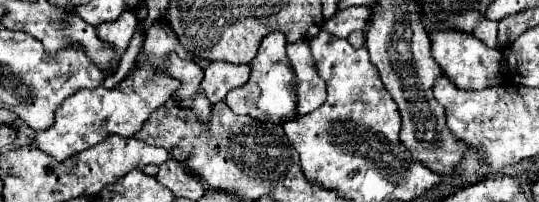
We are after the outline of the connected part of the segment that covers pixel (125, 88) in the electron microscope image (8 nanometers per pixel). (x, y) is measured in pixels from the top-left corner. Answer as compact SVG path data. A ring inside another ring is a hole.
M153 20L153 24L149 28L145 28L145 40L143 40L143 58L145 62L137 62L131 72L113 88L95 88L80 89L73 96L69 96L55 112L55 124L47 130L37 130L35 132L35 140L31 142L33 148L43 150L45 154L53 156L55 160L67 160L99 142L103 142L107 136L111 134L119 134L119 136L135 136L135 132L139 132L139 128L143 126L143 122L147 120L147 116L151 112L155 112L155 108L161 108L171 94L181 86L179 80L171 78L165 72L165 64L171 52L175 52L181 60L191 60L195 64L201 62L199 56L195 56L193 52L185 50L181 46L181 42L177 40L175 32L171 28L163 28L163 20Z

